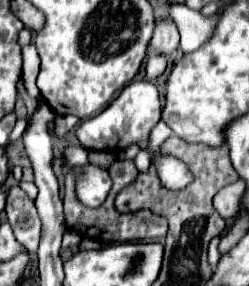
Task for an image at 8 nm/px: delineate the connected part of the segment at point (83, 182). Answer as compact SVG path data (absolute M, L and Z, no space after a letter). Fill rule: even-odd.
M85 165L85 173L77 179L77 197L87 207L99 207L111 189L107 169L99 165Z

